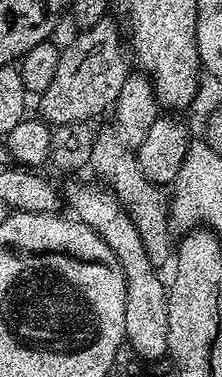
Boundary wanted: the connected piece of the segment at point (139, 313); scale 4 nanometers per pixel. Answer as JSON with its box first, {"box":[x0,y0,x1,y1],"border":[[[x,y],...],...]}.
{"box":[65,187,169,361],"border":[[[75,187],[66,192],[65,199],[71,202],[74,218],[92,227],[113,249],[117,261],[127,277],[127,300],[125,301],[125,343],[135,350],[144,361],[159,361],[167,355],[169,345],[169,309],[167,308],[168,288],[159,280],[160,272],[153,264],[137,233],[137,225],[130,215],[113,198],[110,190],[99,187]]]}

